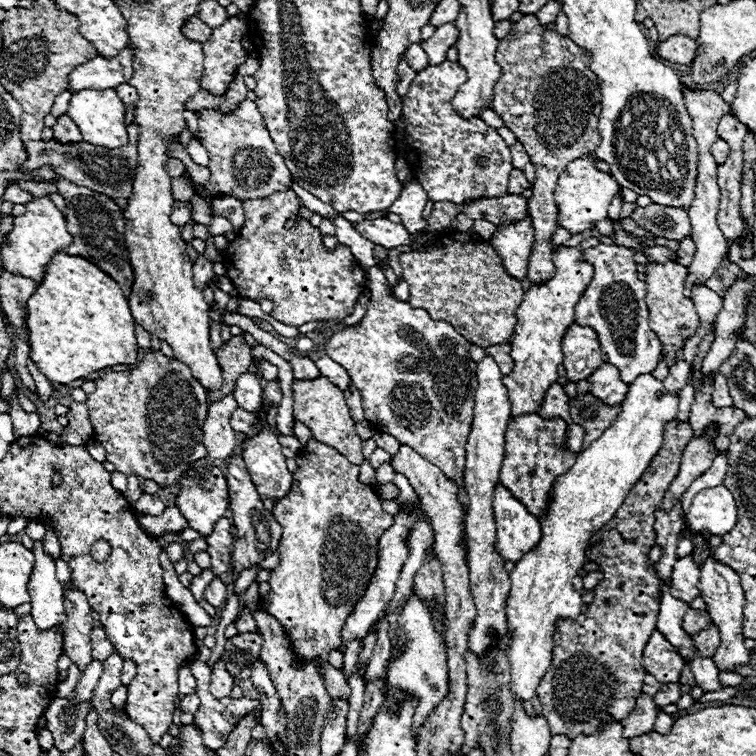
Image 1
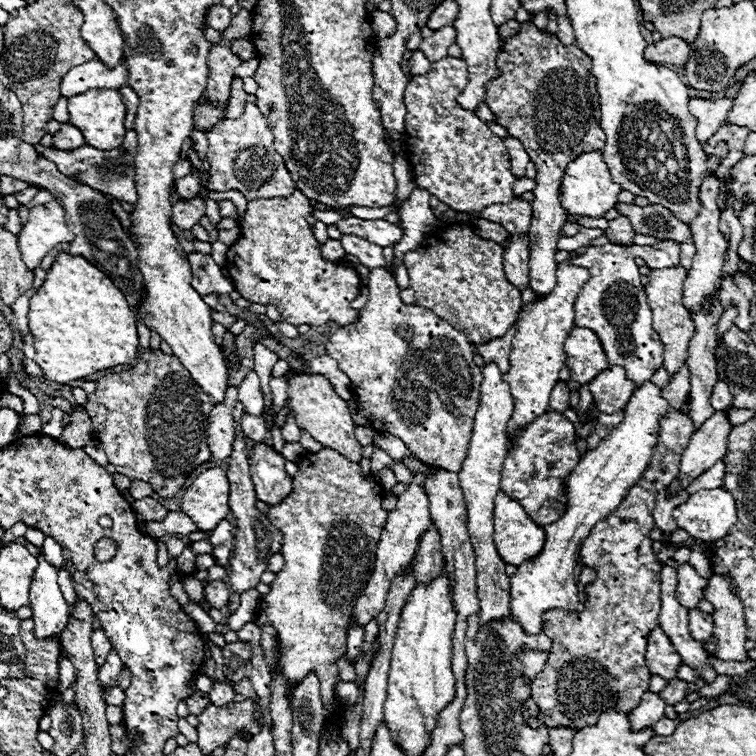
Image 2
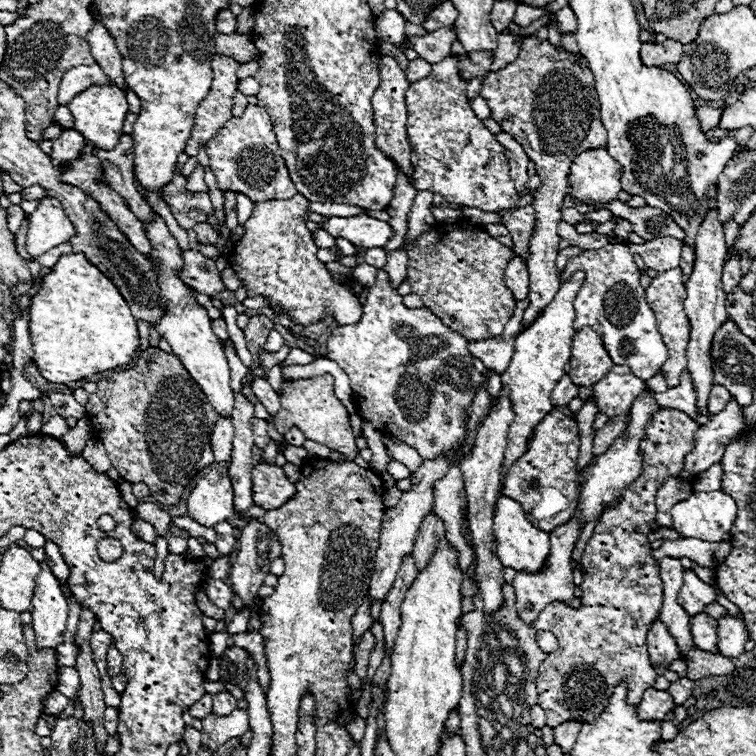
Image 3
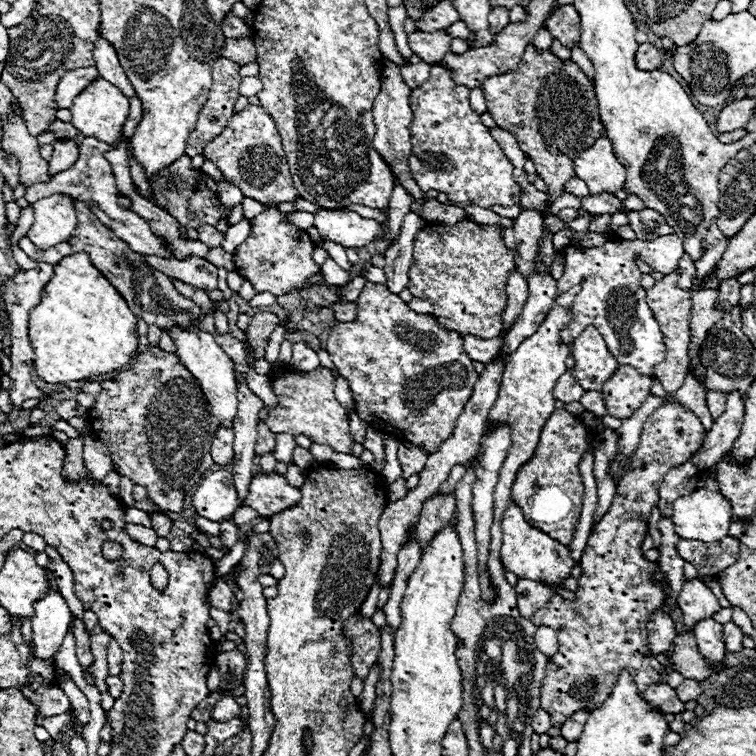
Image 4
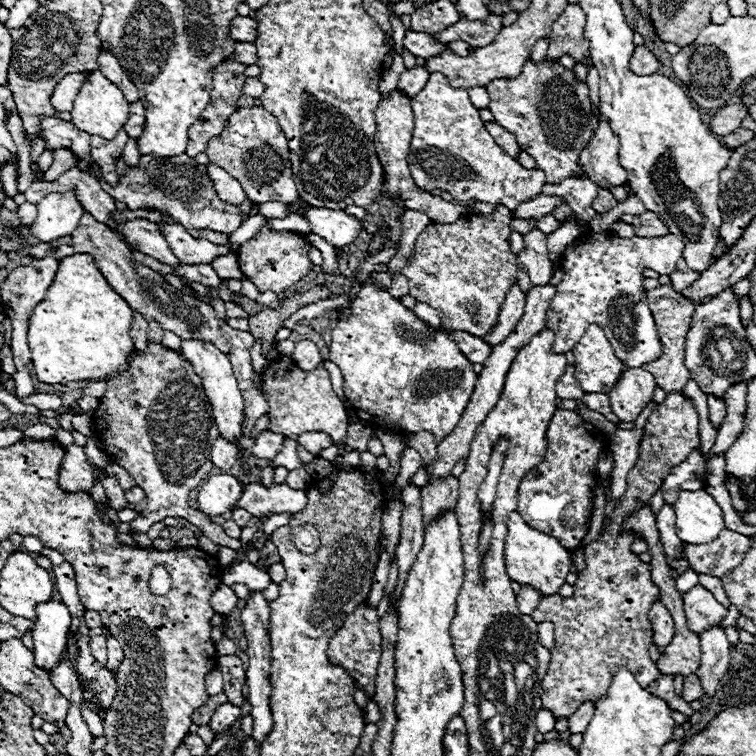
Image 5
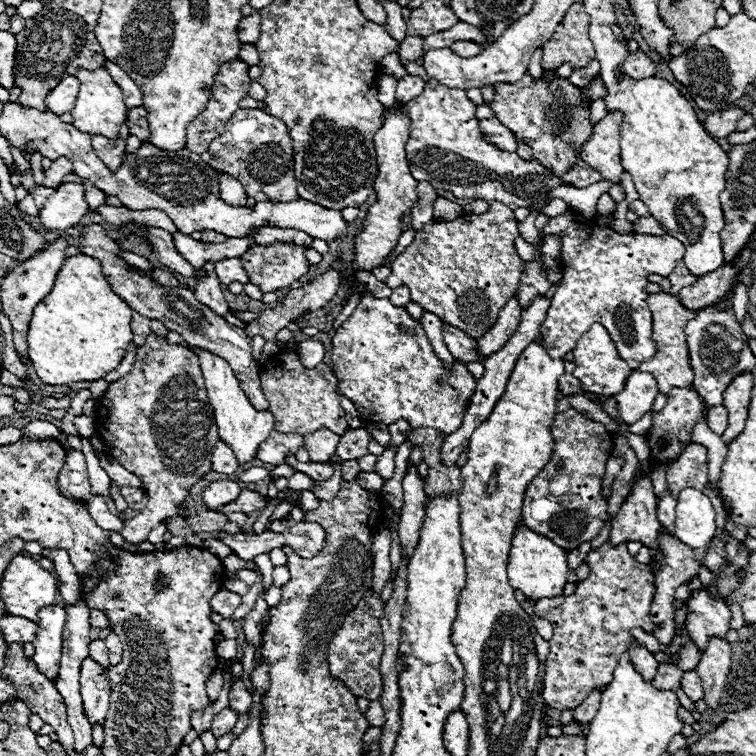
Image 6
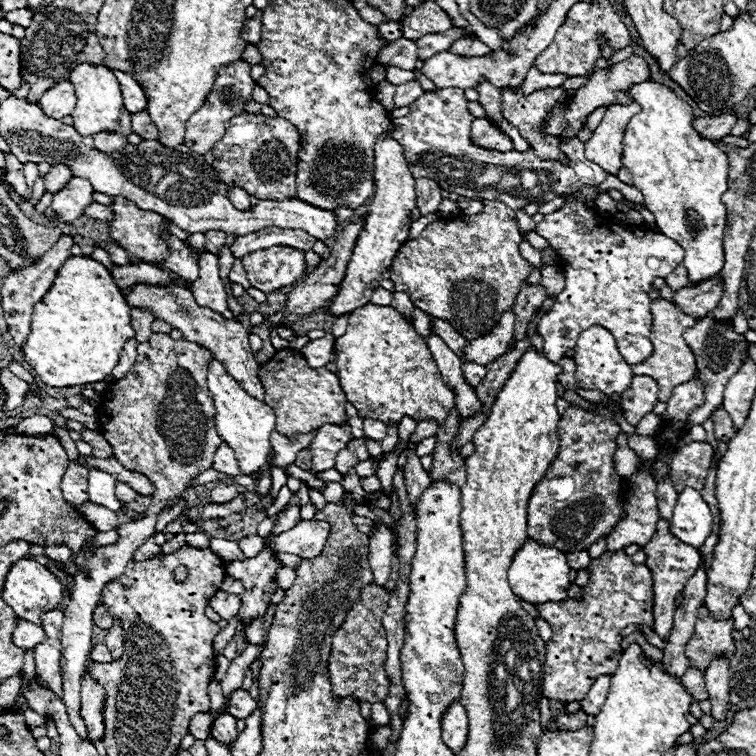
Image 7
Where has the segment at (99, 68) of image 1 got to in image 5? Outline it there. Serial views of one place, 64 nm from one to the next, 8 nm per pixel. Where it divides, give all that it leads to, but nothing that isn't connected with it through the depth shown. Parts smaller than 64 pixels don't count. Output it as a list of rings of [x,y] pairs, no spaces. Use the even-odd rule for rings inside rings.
[[[72,72],[72,74],[66,74],[60,84],[56,86],[50,102],[52,106],[56,106],[56,112],[64,112],[64,110],[72,110],[72,102],[74,102],[74,96],[80,92],[82,84],[86,82],[90,72]]]

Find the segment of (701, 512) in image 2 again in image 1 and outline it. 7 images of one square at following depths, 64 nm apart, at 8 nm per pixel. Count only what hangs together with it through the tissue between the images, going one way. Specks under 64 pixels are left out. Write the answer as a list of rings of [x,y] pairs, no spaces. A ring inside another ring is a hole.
[[[726,486],[702,490],[694,496],[686,514],[690,530],[708,530],[712,536],[722,536],[738,522],[738,506]]]

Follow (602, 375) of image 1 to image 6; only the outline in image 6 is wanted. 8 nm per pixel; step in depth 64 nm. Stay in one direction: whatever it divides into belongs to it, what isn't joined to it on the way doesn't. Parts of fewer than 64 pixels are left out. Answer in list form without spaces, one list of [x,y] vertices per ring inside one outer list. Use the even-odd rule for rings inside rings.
[[[632,370],[628,382],[624,384],[624,390],[620,390],[620,394],[616,394],[614,398],[618,404],[620,418],[626,424],[634,424],[646,412],[652,410],[652,402],[656,394],[658,394],[658,384],[654,376],[648,372]]]

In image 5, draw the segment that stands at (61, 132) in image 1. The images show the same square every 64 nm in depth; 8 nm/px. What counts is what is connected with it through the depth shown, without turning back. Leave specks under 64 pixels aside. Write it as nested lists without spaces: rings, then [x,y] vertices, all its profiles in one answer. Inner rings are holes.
[[[54,150],[54,162],[48,168],[48,172],[44,172],[44,180],[52,182],[54,178],[58,178],[64,170],[70,170],[76,164],[76,156],[72,154],[72,150]]]

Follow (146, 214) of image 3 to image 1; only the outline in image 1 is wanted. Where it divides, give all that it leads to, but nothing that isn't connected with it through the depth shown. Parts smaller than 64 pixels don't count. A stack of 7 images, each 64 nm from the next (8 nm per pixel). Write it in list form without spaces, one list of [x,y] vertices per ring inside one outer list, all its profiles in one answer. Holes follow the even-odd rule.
[[[128,124],[128,144],[120,150],[108,150],[108,162],[104,162],[104,148],[102,146],[88,146],[88,142],[70,142],[62,144],[52,140],[36,140],[36,142],[24,142],[26,160],[22,164],[22,170],[40,168],[44,164],[50,164],[56,174],[62,178],[68,178],[68,182],[76,182],[78,186],[88,186],[92,190],[100,190],[102,194],[108,194],[112,200],[116,198],[130,198],[132,194],[132,178],[136,170],[136,144],[138,144],[140,128],[138,124]]]

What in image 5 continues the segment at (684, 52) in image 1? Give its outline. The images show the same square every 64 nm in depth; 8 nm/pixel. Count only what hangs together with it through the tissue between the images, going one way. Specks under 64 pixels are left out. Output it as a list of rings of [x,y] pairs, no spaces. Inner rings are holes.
[[[642,44],[634,50],[632,58],[630,58],[630,70],[634,70],[634,74],[654,74],[658,70],[658,60],[656,56]]]

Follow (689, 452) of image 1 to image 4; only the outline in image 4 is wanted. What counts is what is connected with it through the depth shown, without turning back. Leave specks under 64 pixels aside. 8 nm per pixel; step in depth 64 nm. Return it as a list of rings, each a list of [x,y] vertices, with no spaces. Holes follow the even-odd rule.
[[[738,392],[728,394],[726,410],[720,414],[720,418],[714,420],[712,428],[702,438],[702,446],[696,454],[692,454],[692,462],[696,462],[696,468],[706,470],[714,466],[736,442],[744,420],[744,402]]]

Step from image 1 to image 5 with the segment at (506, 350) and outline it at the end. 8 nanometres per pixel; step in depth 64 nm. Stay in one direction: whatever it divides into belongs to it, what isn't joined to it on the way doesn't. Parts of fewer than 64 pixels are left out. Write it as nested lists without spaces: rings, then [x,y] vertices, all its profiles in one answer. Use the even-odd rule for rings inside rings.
[[[450,332],[450,338],[454,338],[458,344],[460,344],[460,350],[466,358],[470,358],[472,364],[476,362],[484,362],[490,354],[492,354],[492,346],[488,346],[488,342],[472,336],[472,334],[466,334],[466,332]]]

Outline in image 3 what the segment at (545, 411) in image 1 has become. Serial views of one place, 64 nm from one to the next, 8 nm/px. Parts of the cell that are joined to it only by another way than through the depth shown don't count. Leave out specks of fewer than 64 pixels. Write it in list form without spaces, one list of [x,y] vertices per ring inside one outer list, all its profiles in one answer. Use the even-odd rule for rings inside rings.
[[[564,374],[564,378],[560,378],[556,388],[552,390],[552,404],[554,406],[568,406],[568,402],[574,396],[578,396],[578,386],[572,382],[572,378],[568,374]]]

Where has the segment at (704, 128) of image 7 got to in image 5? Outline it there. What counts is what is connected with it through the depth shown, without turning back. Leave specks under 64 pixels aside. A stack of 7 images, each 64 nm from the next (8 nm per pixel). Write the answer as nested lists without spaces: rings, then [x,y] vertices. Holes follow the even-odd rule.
[[[730,104],[718,110],[710,120],[710,130],[718,136],[726,136],[740,128],[740,122],[748,116],[748,108],[744,104]]]

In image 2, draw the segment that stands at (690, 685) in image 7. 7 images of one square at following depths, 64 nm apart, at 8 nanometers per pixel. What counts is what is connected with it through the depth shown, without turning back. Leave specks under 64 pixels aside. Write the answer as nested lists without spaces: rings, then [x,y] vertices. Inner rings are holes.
[[[678,678],[666,682],[664,690],[660,692],[660,698],[664,698],[664,702],[668,702],[672,706],[676,702],[680,702],[684,696],[686,696],[686,682],[684,680],[678,680]]]

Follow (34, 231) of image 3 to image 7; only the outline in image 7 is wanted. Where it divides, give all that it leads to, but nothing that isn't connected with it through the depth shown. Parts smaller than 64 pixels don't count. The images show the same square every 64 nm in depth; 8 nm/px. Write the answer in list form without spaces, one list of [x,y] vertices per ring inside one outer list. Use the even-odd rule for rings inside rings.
[[[72,178],[64,190],[56,192],[44,216],[52,222],[74,222],[84,214],[84,208],[92,204],[92,184],[84,178]]]

